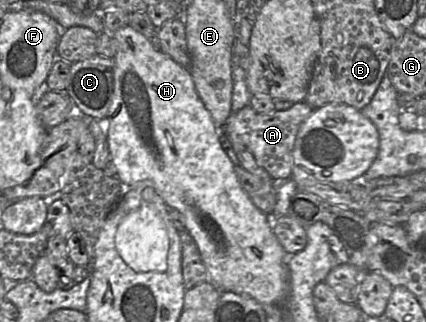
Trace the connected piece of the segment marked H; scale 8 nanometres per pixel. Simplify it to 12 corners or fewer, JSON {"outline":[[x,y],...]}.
{"outline":[[116,30],[106,116],[222,292],[281,305],[289,255],[189,68]]}

